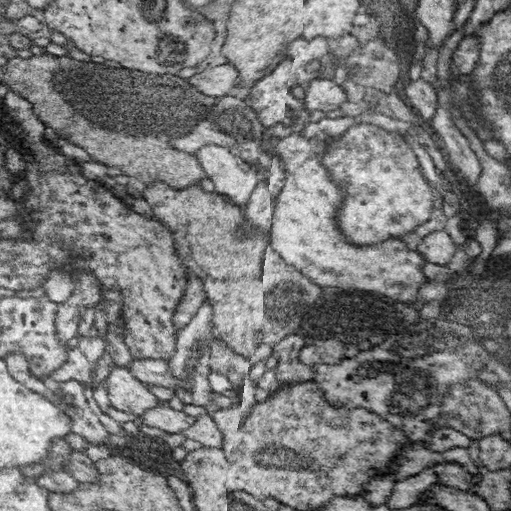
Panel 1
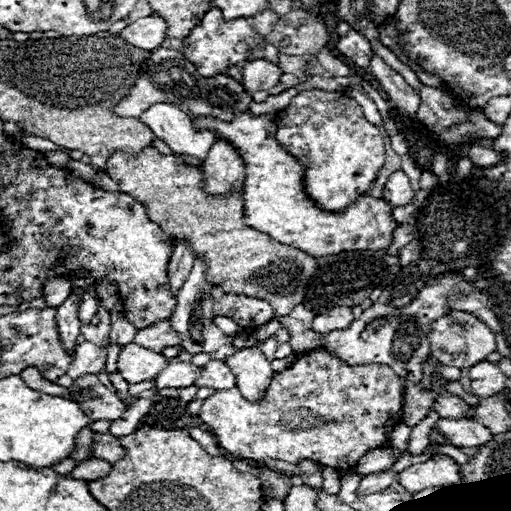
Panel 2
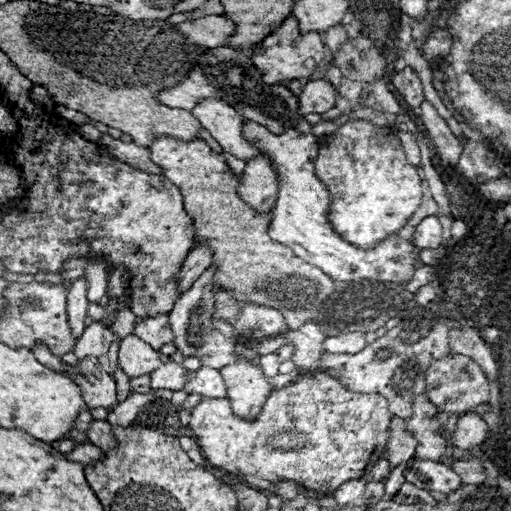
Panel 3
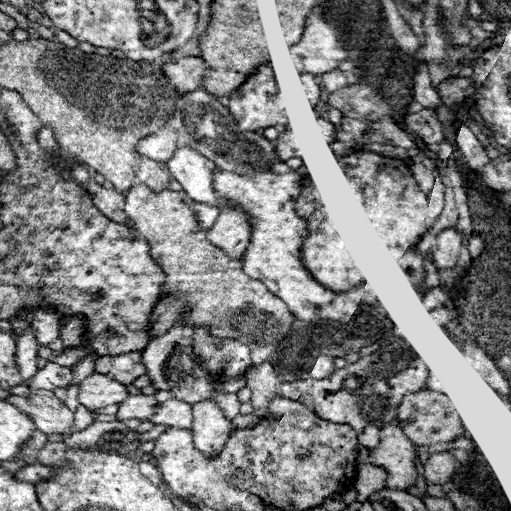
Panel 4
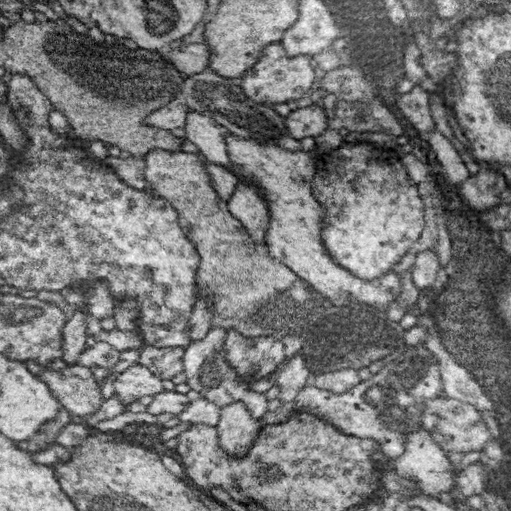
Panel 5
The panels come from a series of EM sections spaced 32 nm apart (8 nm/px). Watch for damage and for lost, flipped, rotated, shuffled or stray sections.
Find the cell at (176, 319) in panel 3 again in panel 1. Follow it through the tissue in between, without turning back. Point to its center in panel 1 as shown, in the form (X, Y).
(192, 364)

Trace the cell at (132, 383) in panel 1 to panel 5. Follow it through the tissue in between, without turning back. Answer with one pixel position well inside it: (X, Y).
(135, 382)

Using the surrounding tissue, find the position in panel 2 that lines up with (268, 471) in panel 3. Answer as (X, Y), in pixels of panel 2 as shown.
(283, 451)

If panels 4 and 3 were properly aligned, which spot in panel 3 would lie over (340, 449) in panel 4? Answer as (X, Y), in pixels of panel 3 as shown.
(370, 420)

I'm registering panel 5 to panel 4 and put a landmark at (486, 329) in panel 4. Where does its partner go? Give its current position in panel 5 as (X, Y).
(467, 346)

